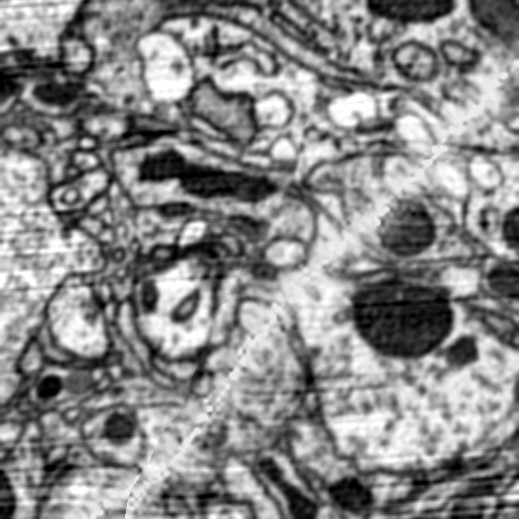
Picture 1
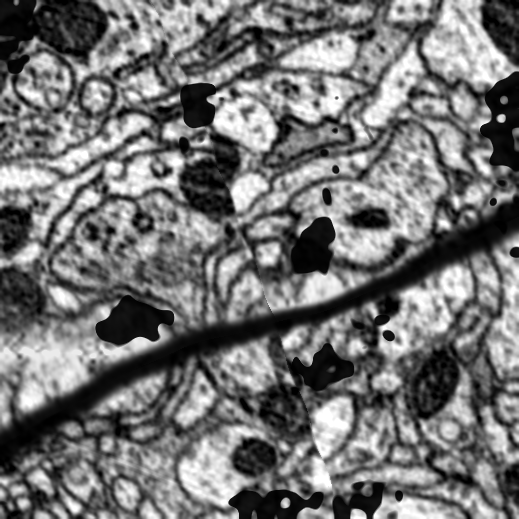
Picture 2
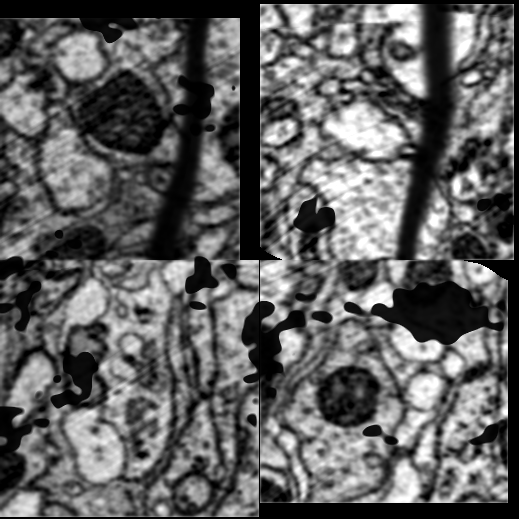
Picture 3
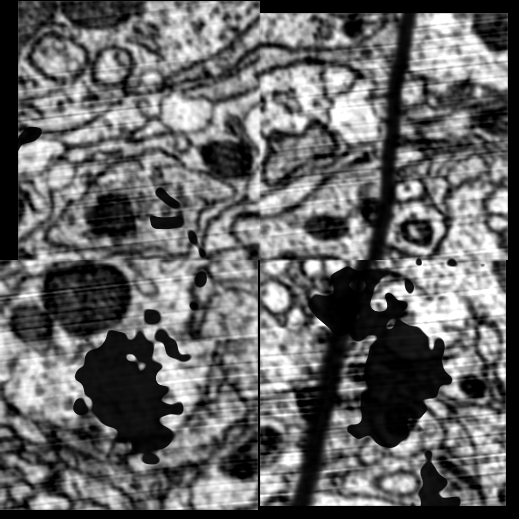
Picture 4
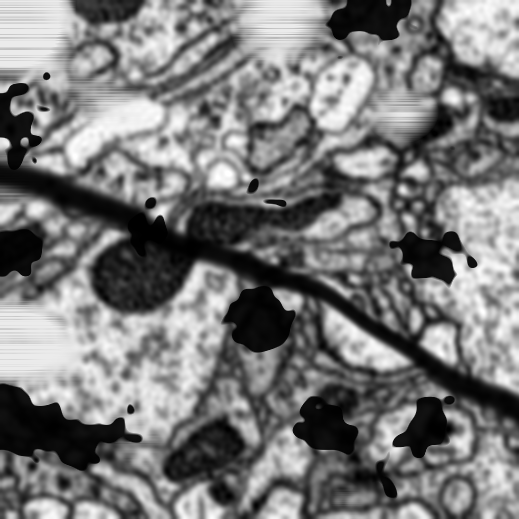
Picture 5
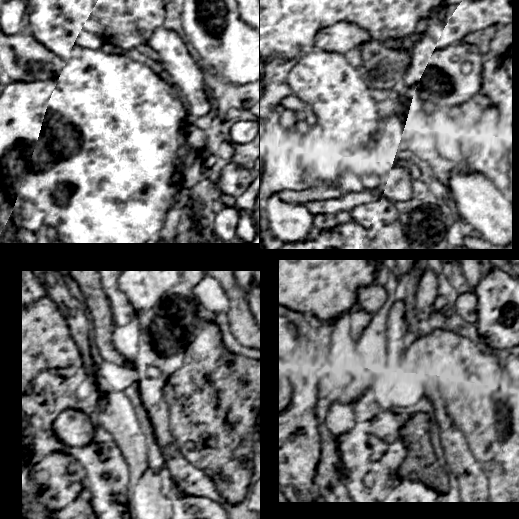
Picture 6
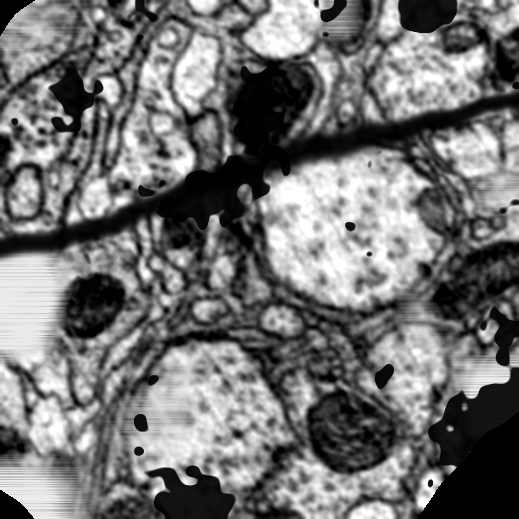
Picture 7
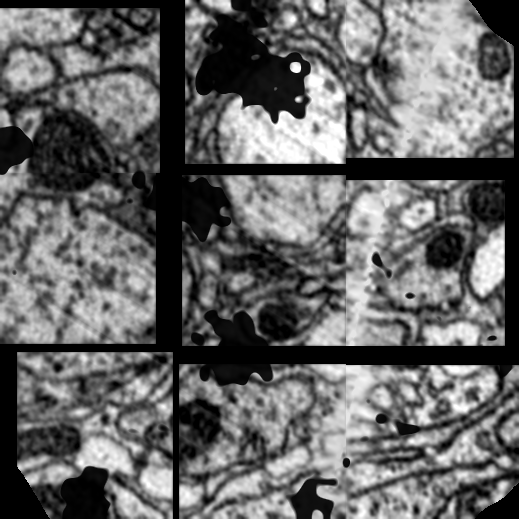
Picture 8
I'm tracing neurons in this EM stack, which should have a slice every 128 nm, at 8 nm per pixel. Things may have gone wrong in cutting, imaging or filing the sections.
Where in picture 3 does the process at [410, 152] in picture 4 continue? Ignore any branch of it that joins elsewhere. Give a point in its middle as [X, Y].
[25, 394]

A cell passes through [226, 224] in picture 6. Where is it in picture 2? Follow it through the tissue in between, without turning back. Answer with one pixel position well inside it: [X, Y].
[43, 485]

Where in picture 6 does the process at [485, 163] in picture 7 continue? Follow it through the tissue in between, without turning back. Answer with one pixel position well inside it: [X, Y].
[346, 110]

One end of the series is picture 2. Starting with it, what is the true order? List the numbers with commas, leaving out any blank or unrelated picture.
2, 6, 4, 1, 5, 3, 8, 7

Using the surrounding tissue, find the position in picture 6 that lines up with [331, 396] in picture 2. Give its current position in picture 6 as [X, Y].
[441, 175]

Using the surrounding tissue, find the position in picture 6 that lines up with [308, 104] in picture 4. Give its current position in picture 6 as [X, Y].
[374, 439]

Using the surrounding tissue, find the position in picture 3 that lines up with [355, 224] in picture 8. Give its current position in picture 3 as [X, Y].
[473, 106]

